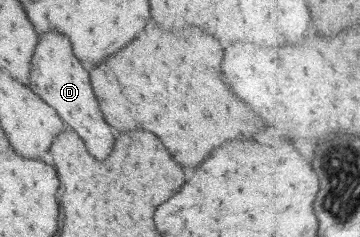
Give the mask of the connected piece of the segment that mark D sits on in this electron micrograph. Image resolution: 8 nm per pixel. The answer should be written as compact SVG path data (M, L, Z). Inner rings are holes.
M46 33L40 37L36 53L32 57L32 73L30 73L30 87L32 91L48 105L56 109L56 113L76 131L84 141L86 149L96 159L106 159L114 145L114 135L110 125L104 121L100 105L94 97L88 71L80 65L80 61L72 53L72 45L66 35L60 33ZM70 67L70 69L64 69Z

